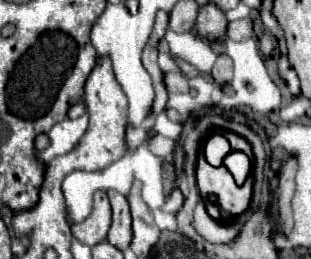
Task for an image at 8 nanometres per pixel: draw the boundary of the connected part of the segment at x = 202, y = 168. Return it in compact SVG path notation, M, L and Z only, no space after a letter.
M198 153L196 161L196 181L202 197L214 193L218 197L218 205L208 203L208 213L212 219L226 223L236 215L244 213L250 205L252 197L252 179L248 179L242 187L234 183L232 173L226 167L212 167L202 153Z

